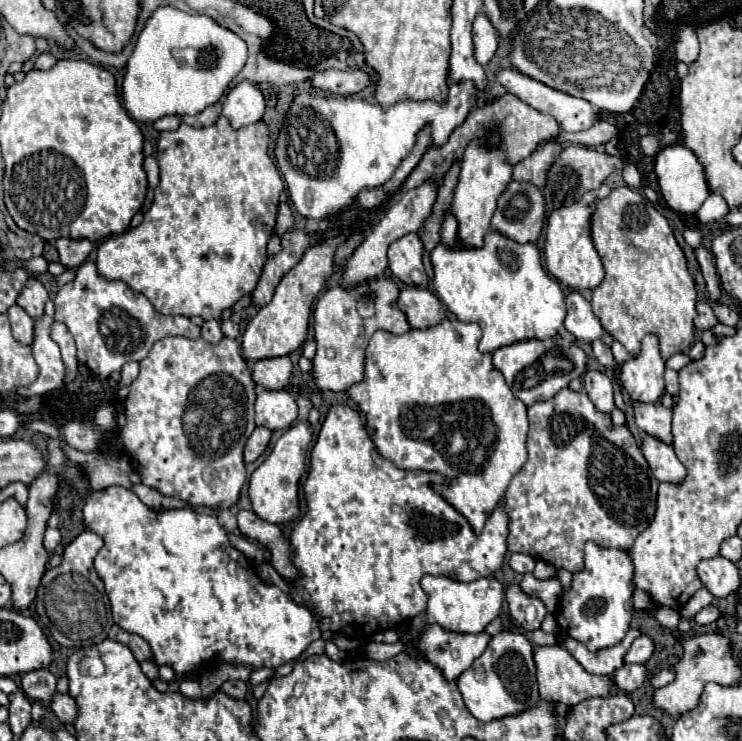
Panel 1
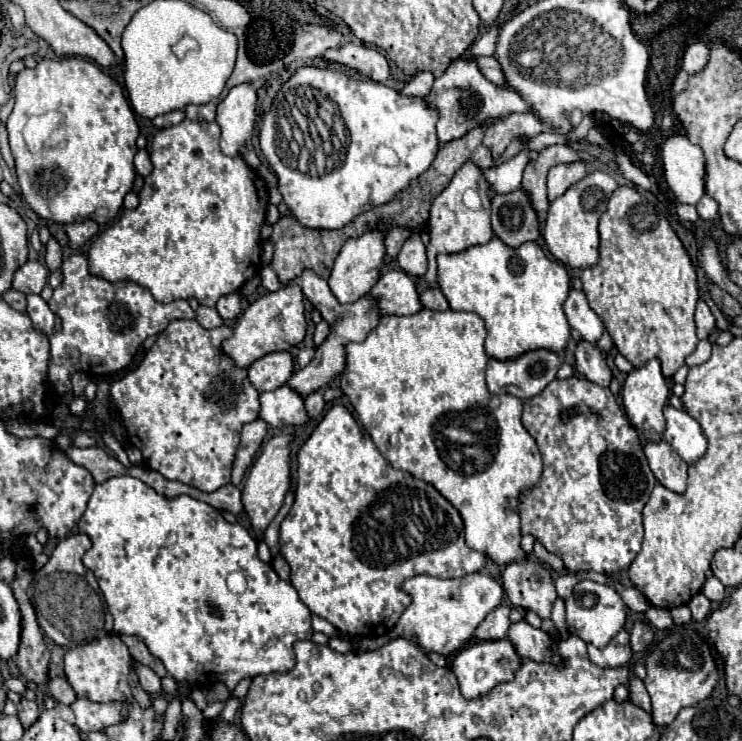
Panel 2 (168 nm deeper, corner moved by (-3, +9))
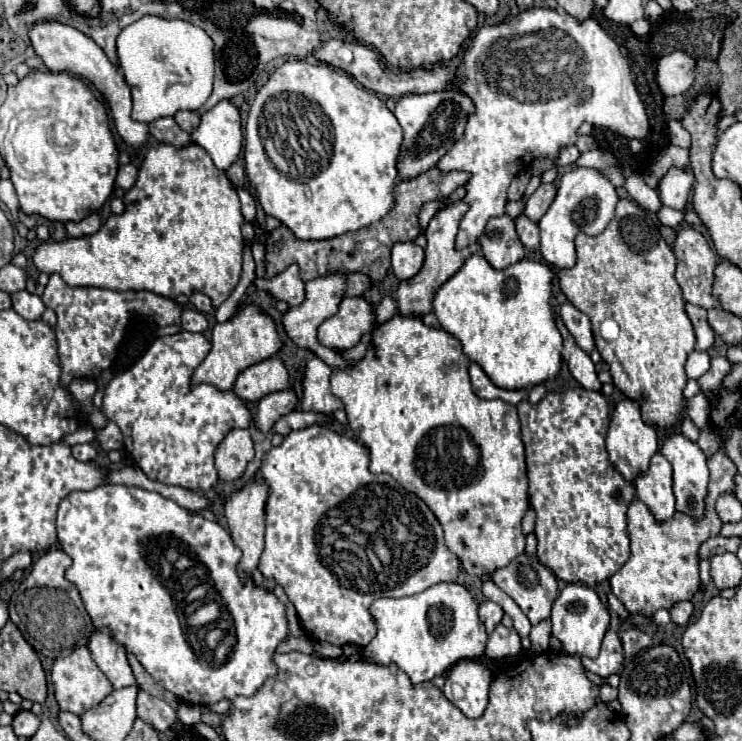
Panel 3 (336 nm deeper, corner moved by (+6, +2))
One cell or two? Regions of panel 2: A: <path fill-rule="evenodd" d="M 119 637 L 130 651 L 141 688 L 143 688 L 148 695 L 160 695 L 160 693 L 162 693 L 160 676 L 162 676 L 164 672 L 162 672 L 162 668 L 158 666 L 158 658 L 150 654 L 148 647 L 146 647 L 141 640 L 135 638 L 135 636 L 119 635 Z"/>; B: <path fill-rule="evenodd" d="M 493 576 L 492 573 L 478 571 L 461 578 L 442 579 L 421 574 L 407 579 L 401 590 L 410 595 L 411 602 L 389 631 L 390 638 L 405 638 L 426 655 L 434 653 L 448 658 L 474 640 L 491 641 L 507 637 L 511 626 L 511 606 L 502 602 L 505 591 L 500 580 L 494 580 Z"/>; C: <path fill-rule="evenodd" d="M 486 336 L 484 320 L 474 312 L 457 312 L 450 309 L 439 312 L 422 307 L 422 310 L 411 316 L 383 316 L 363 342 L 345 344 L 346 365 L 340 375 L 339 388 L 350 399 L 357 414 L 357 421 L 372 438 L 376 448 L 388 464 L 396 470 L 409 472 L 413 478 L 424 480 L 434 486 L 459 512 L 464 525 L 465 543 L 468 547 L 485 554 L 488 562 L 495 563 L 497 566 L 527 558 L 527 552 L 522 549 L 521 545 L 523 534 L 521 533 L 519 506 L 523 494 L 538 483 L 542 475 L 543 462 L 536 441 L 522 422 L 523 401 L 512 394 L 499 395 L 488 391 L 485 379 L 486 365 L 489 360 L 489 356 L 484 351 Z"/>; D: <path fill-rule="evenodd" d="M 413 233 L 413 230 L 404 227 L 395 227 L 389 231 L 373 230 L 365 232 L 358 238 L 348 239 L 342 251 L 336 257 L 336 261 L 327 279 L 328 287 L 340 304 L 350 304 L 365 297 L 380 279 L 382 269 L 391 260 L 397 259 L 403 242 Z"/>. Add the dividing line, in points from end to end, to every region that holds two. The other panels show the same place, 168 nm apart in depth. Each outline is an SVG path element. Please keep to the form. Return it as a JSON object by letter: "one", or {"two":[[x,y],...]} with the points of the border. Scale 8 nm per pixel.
{"A":{"two":[[134,663],[147,665],[159,677]]},"B":{"two":[[502,602],[494,607],[477,625],[474,630],[474,639]]},"C":"one","D":{"two":[[387,231],[383,238],[383,262],[385,264]]}}

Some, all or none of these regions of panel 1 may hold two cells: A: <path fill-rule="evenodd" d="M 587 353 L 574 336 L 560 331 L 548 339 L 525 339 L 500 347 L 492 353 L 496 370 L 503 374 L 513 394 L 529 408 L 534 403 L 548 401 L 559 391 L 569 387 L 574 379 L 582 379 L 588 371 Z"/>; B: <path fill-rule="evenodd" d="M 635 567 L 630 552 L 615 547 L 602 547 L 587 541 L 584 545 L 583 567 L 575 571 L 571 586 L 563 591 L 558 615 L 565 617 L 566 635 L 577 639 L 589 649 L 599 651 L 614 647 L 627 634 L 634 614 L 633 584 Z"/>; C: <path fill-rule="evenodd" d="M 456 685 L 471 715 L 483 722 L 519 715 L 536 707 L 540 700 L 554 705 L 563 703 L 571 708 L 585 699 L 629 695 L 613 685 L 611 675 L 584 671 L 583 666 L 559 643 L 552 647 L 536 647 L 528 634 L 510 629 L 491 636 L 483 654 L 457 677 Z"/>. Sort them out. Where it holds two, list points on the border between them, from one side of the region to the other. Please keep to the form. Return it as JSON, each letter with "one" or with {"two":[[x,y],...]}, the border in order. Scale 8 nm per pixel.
{"A":"one","B":"one","C":{"two":[[534,646],[532,657],[535,665],[537,694],[540,699]]}}

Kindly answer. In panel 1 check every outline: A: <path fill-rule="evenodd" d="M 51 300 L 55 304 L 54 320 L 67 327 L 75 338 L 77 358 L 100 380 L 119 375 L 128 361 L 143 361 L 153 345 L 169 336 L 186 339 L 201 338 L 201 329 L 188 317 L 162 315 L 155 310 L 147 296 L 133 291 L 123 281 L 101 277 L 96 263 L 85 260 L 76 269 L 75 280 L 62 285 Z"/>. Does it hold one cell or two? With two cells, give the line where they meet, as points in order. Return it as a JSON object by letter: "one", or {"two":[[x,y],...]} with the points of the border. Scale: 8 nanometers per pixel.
{"A":"one"}

